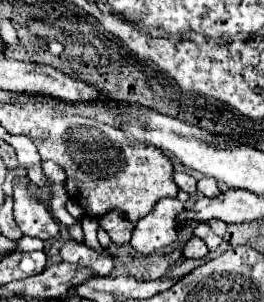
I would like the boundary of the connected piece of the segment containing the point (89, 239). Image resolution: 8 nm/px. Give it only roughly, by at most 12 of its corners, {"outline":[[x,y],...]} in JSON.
{"outline":[[85,216],[81,220],[84,243],[100,255],[108,250],[97,238],[98,219]]}

